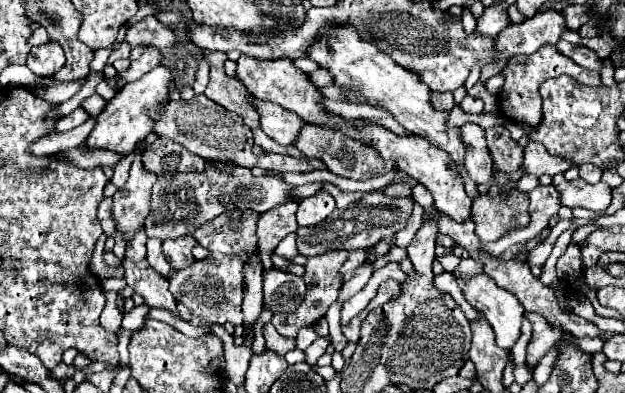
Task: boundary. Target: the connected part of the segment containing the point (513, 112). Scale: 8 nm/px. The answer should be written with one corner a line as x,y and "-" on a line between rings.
541,47
541,51
533,53
533,55
519,55
519,57
513,57
507,67
503,69
503,77
505,77
505,85
499,93
499,105
501,105
501,111
507,119
515,119
519,123
527,123
531,127
537,127
539,121
541,121
541,95
539,95
539,85
549,79
549,77
559,77
559,75
569,75
573,79
577,79
579,83
585,83
585,85
593,85
593,87
599,87
603,85
601,79
599,79
599,73
597,71
589,71
589,69
583,69
581,65
577,65
575,61
571,61
569,57
561,55
555,47

